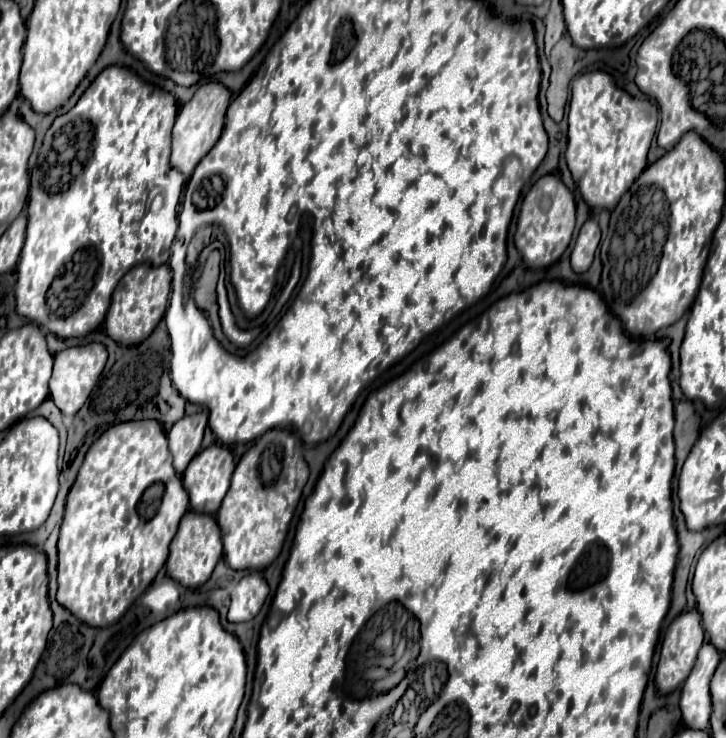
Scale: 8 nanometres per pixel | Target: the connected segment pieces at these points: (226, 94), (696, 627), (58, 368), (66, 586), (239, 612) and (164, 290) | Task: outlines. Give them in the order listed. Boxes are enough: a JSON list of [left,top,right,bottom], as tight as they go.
[[171,83,231,177],[655,611,705,695],[49,343,107,415],[57,421,189,627],[229,573,269,623],[105,265,171,347]]

